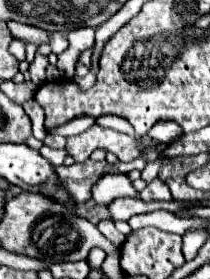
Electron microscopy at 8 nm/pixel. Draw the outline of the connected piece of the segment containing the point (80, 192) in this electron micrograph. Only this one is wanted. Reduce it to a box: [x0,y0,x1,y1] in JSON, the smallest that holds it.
[56,157,146,203]

